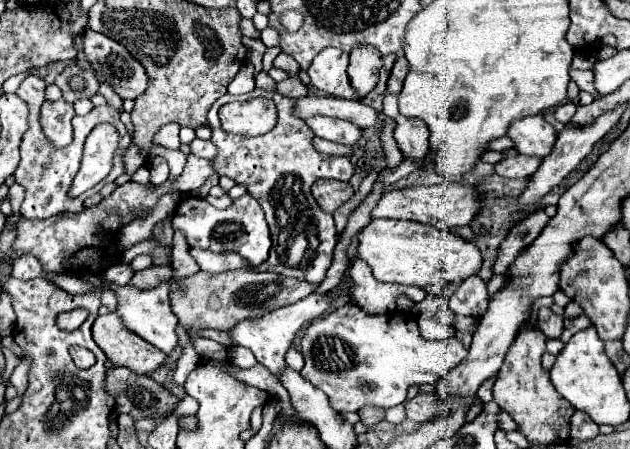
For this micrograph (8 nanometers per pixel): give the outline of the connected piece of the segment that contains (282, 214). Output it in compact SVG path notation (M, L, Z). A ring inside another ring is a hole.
M254 88L252 92L242 96L224 94L208 110L208 124L212 126L212 142L218 146L218 154L214 158L216 170L222 176L230 176L238 184L246 186L248 194L254 196L264 208L266 222L272 232L272 248L270 248L268 260L256 268L254 266L246 266L246 268L270 270L284 276L298 276L312 284L320 284L332 262L332 252L338 242L338 234L334 228L334 216L326 214L316 204L310 192L310 186L318 178L348 182L354 172L350 158L316 152L312 146L314 132L310 132L304 120L298 120L298 116L294 116L294 98L288 98L280 92ZM258 96L274 100L278 108L278 124L268 134L256 136L256 138L226 132L218 118L218 110L222 108L222 104L234 102L234 100L250 100Z

